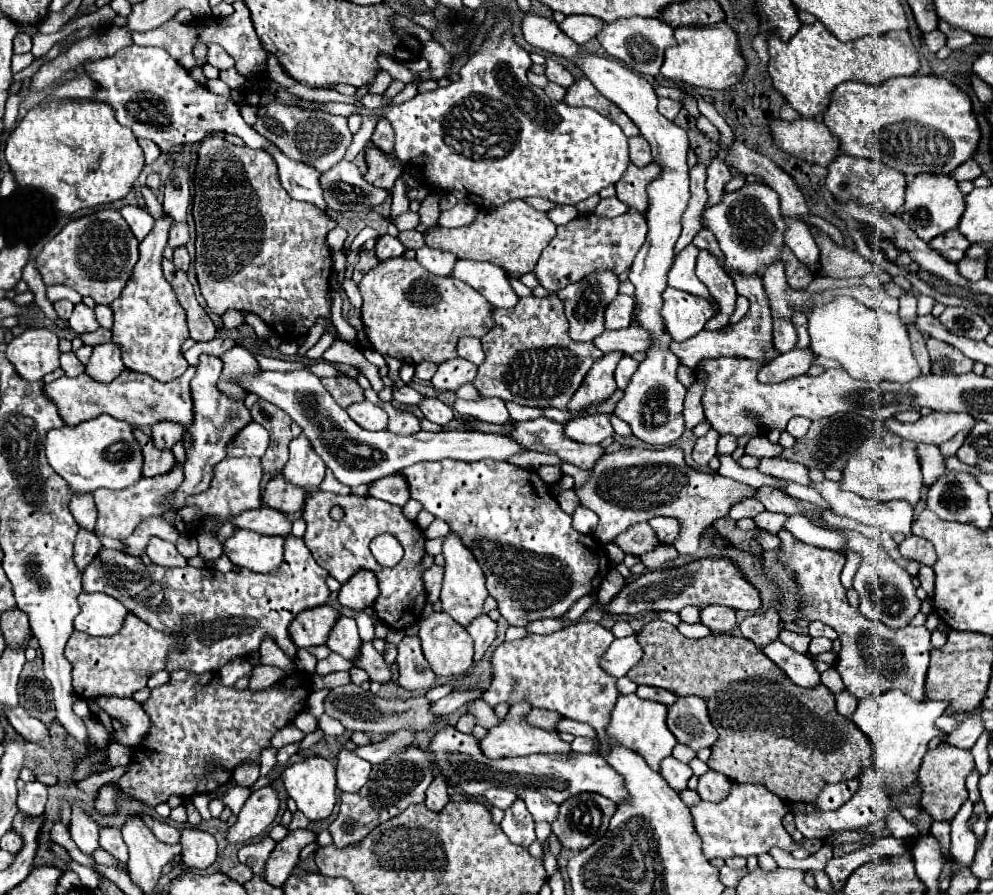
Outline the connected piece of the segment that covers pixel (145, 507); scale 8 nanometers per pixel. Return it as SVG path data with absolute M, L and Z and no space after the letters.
M183 438L179 443L173 445L173 453L177 457L177 467L171 471L171 473L165 473L165 475L159 475L159 477L141 477L135 485L127 487L127 489L121 489L121 491L107 491L107 489L97 489L93 495L95 495L95 505L97 505L97 523L95 523L95 533L97 535L107 535L107 537L113 537L113 539L125 539L129 537L135 527L151 517L151 515L157 515L163 511L163 499L167 499L183 481L183 471L181 471L181 465L185 461L185 448L183 446Z

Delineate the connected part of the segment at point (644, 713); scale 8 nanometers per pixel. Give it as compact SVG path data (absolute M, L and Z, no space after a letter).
M635 693L631 695L621 695L619 701L615 703L615 709L611 711L611 719L607 725L607 737L609 737L609 745L621 745L625 749L631 749L635 753L639 753L641 757L645 757L647 765L653 771L659 771L659 763L671 755L677 739L675 735L671 735L671 731L665 725L665 715L667 715L667 707L655 701L647 701L647 699L639 699Z

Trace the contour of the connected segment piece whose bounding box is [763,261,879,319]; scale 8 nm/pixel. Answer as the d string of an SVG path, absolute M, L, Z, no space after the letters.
M775 261L773 265L769 265L763 273L763 283L765 283L765 291L769 297L769 306L772 315L775 317L787 317L791 319L791 305L801 311L801 307L805 303L811 303L811 297L815 291L821 289L831 289L831 287L849 287L849 285L867 285L867 287L879 287L877 275L865 275L865 277L851 277L851 279L831 279L831 277L821 277L817 281L813 281L805 291L795 291L787 285L785 279L785 263L783 261Z

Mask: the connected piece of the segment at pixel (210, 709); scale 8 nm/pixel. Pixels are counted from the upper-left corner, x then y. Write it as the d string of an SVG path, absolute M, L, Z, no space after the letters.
M177 669L171 673L169 683L157 687L151 691L149 699L143 703L143 711L151 719L151 727L145 733L145 737L131 749L131 759L127 763L127 771L117 779L101 787L95 809L101 815L115 815L115 793L123 791L131 799L141 801L147 807L157 807L159 803L165 803L171 795L177 797L193 797L199 793L215 791L221 787L221 783L231 781L233 771L243 763L255 763L259 765L259 753L267 749L271 743L271 737L281 727L293 723L297 713L305 711L307 697L313 691L313 675L311 673L293 673L285 675L277 683L273 683L267 689L251 691L243 689L237 691L235 687L225 687L219 683L219 673L187 673L185 669Z

